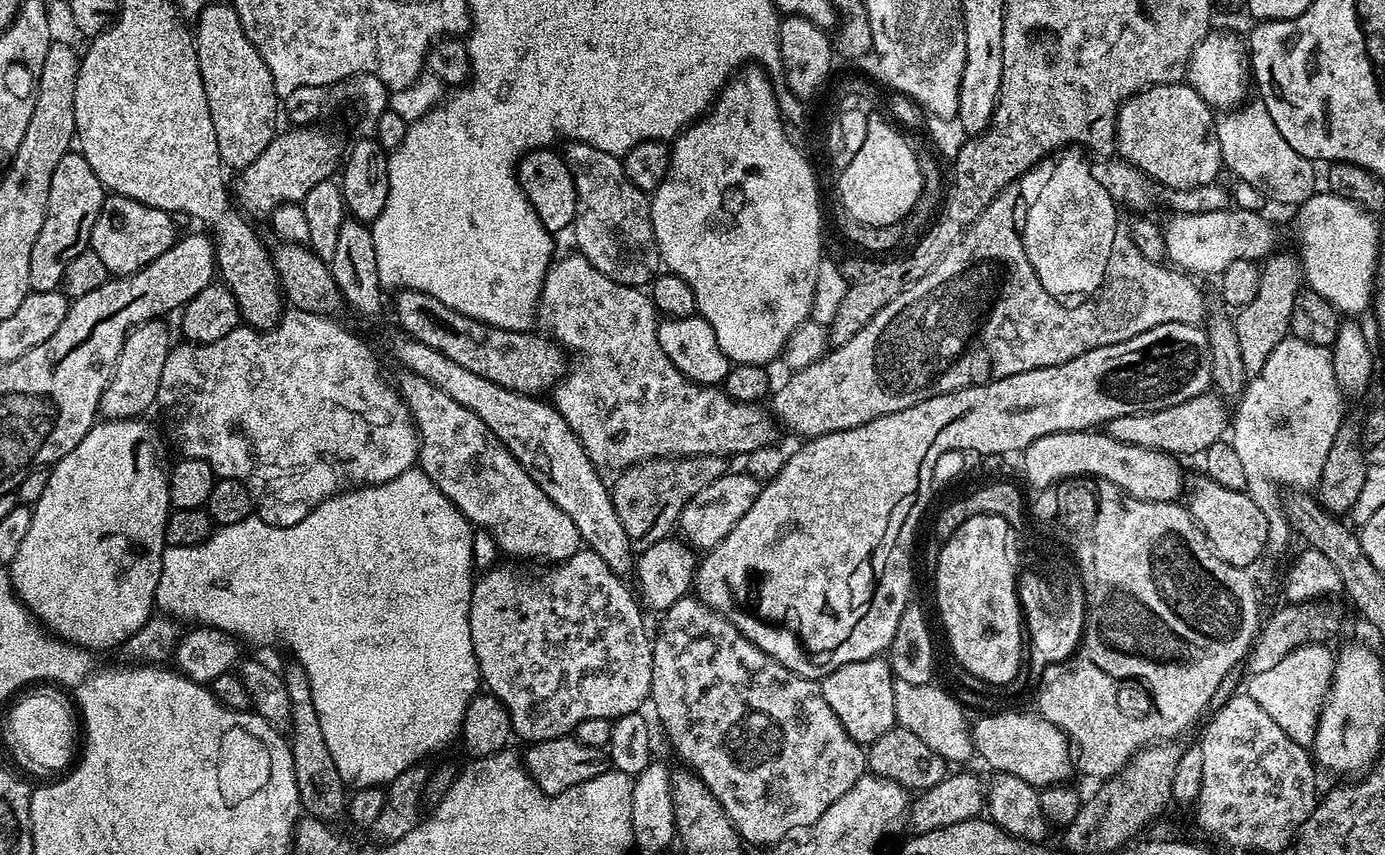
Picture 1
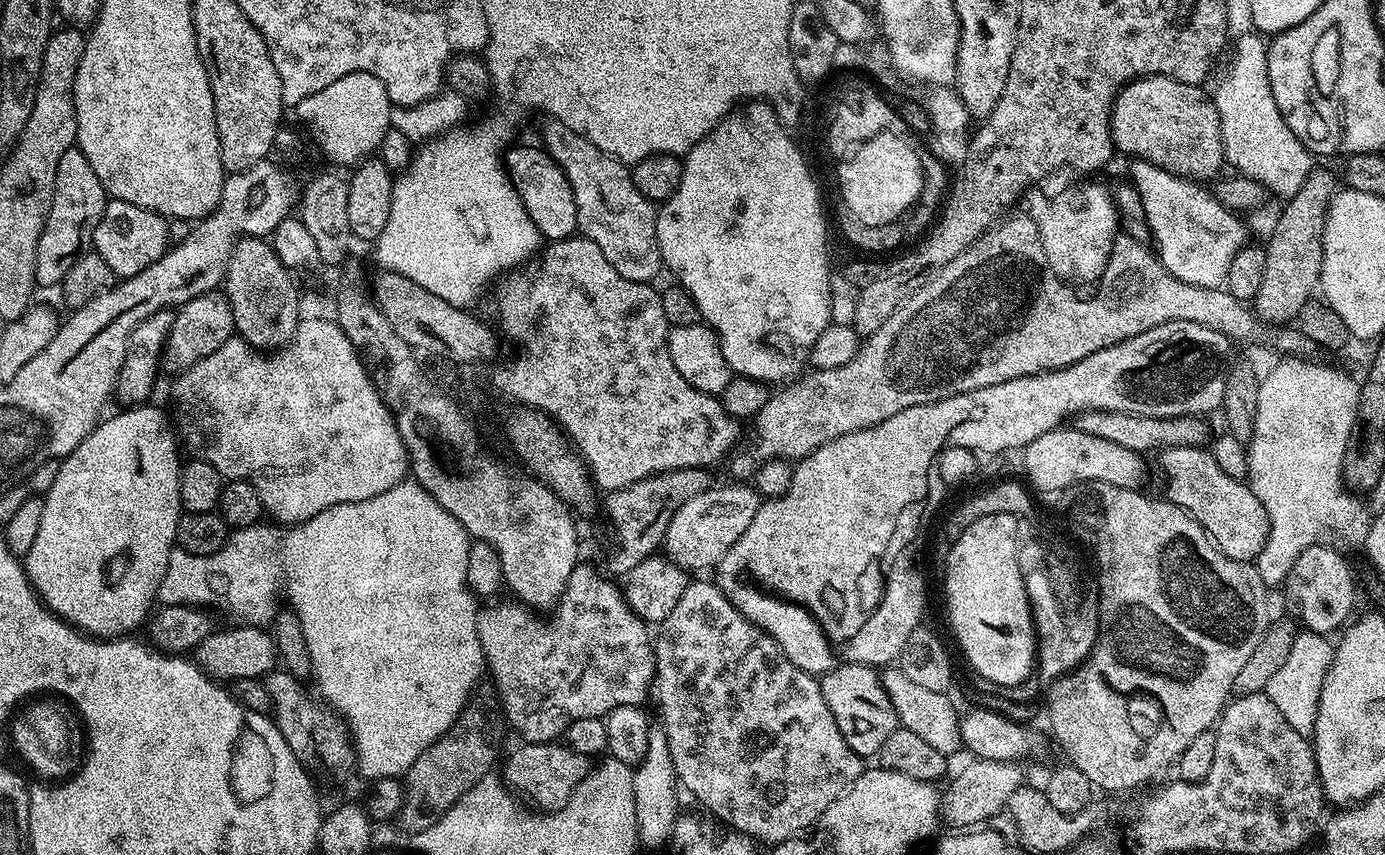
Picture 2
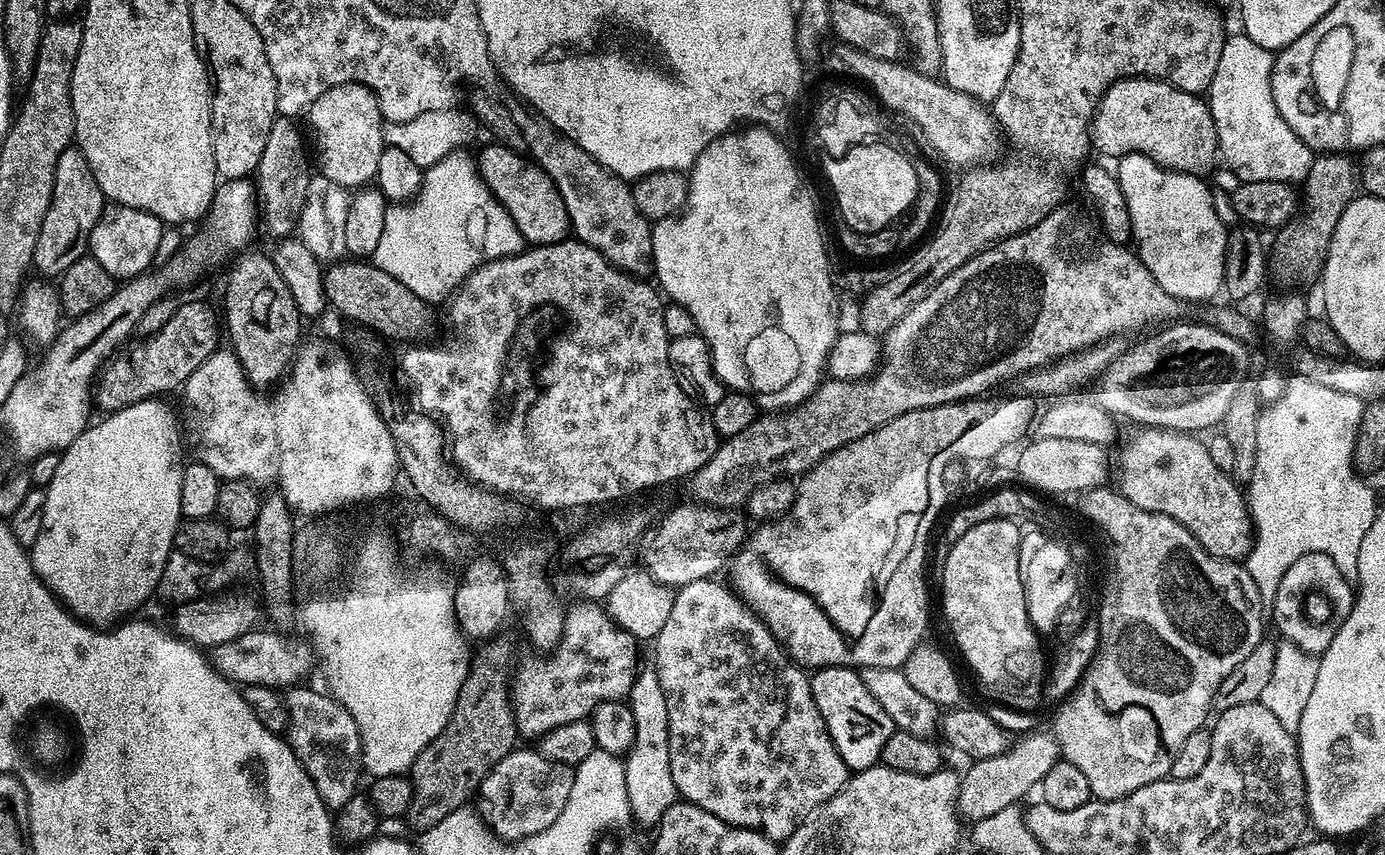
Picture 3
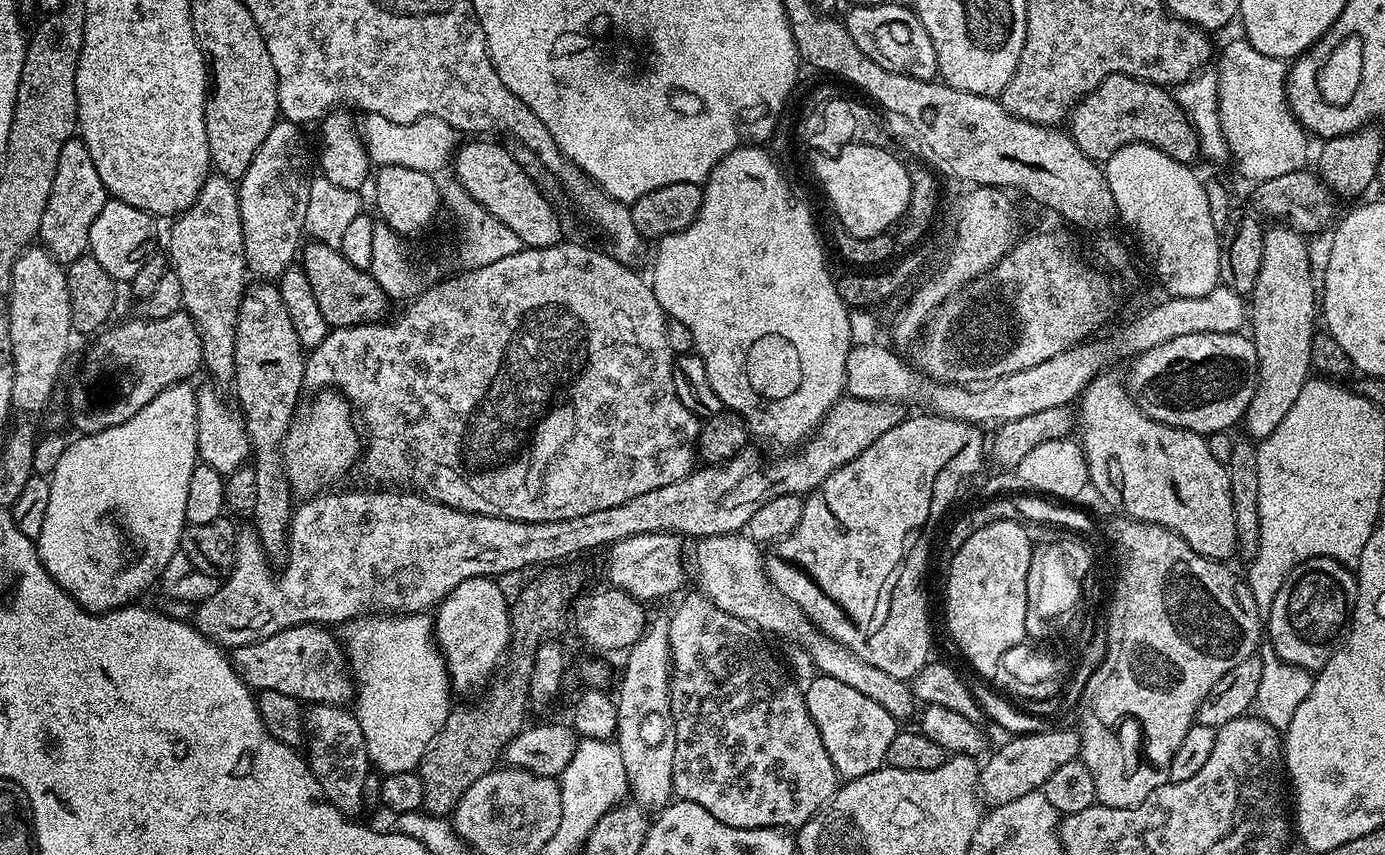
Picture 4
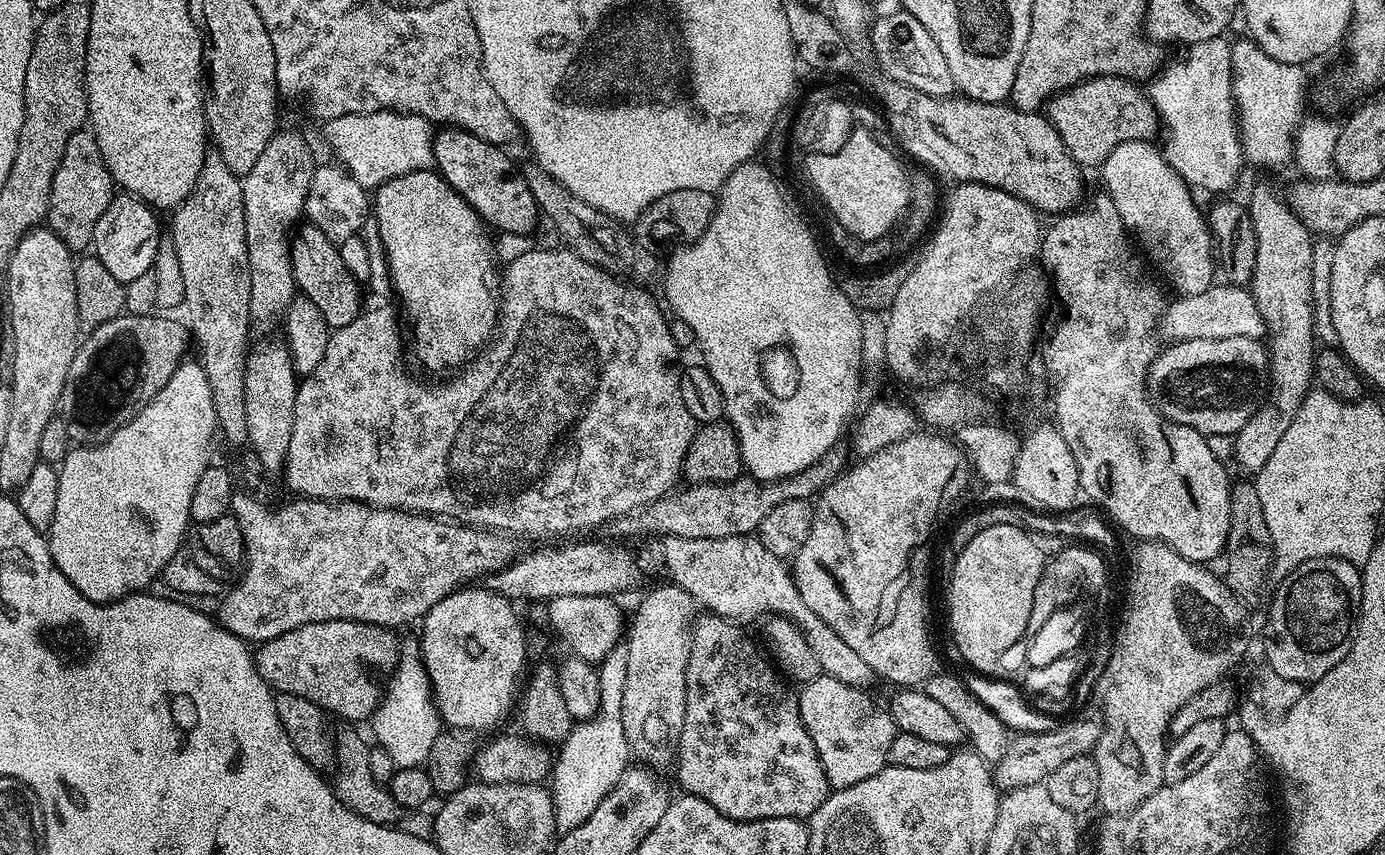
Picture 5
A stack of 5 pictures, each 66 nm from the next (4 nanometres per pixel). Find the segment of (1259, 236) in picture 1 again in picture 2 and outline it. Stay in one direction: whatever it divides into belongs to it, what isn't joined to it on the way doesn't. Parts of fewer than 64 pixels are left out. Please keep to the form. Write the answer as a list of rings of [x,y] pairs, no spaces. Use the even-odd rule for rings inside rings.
[[[1133,159],[1132,177],[1130,183],[1142,200],[1142,210],[1146,212],[1146,222],[1150,233],[1151,243],[1154,245],[1154,252],[1159,257],[1160,264],[1174,278],[1180,279],[1190,286],[1219,288],[1225,283],[1230,262],[1234,262],[1234,254],[1244,247],[1244,224],[1239,215],[1228,211],[1215,200],[1207,187],[1183,177],[1170,175],[1149,163],[1148,160]]]

